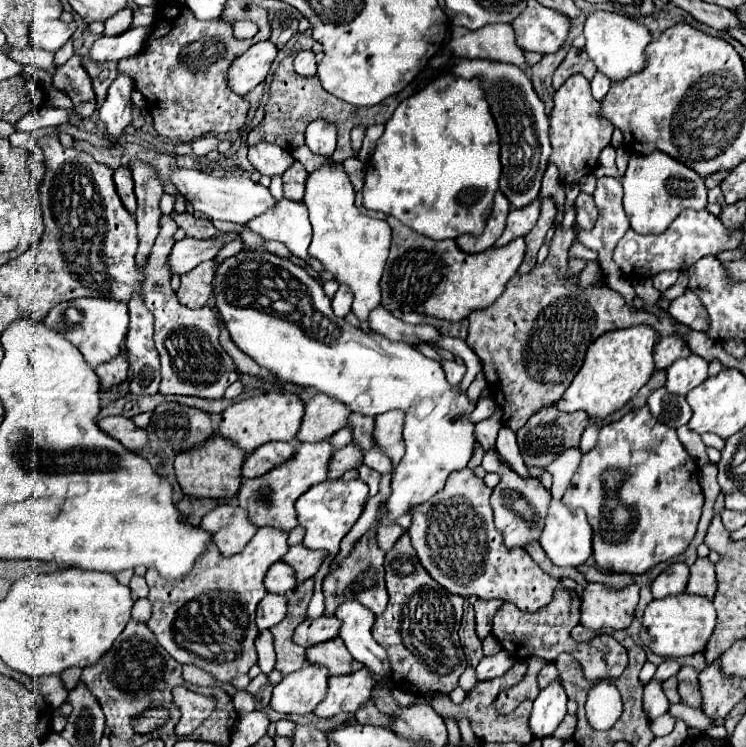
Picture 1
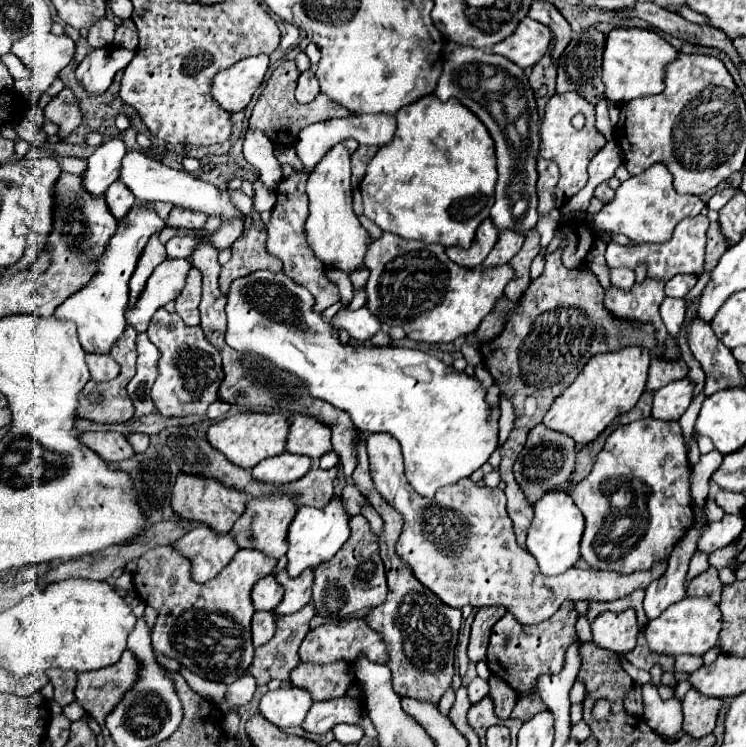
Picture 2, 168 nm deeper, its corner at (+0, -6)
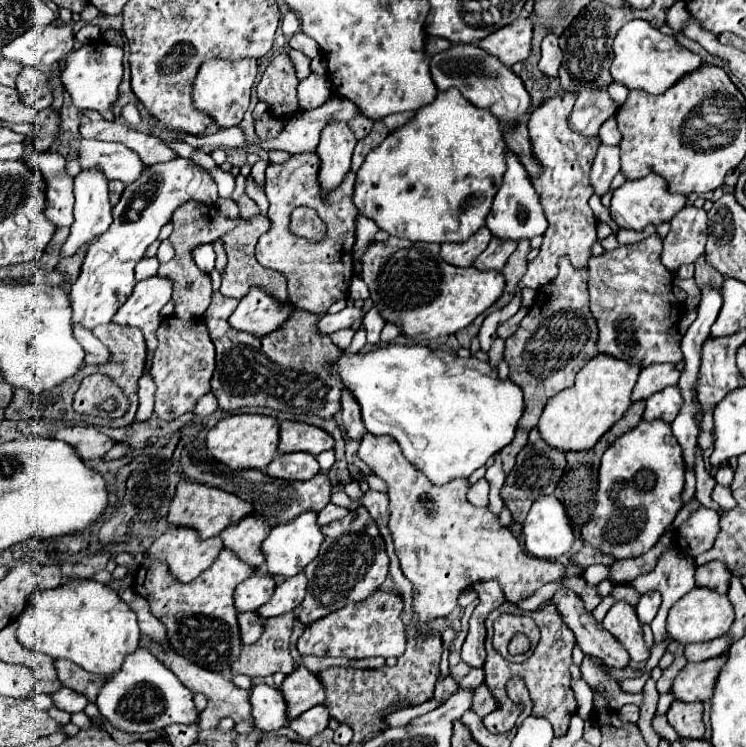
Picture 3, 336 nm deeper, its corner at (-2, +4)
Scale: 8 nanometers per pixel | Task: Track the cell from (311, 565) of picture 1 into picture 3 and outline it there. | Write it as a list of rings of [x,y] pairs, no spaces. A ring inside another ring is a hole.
[[[298,573],[290,579],[286,579],[282,585],[278,585],[272,599],[268,603],[264,603],[256,613],[262,619],[270,619],[270,617],[278,617],[282,613],[294,611],[302,603],[304,591],[306,591],[306,577],[304,577],[304,573]]]

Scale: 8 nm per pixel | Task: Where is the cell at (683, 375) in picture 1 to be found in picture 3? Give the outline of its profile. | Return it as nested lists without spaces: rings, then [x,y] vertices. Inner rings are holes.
[[[678,387],[664,389],[662,393],[656,393],[654,397],[646,399],[646,409],[644,409],[642,419],[646,421],[662,419],[666,423],[672,423],[674,417],[678,415],[680,405],[682,405],[682,395],[678,393]]]

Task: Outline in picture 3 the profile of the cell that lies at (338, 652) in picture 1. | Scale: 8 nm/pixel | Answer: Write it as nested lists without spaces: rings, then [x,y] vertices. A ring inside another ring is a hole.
[[[304,665],[296,667],[280,685],[280,693],[288,705],[286,717],[288,721],[300,717],[304,711],[308,711],[314,705],[322,705],[324,701],[324,689],[316,677],[316,673],[310,673]]]

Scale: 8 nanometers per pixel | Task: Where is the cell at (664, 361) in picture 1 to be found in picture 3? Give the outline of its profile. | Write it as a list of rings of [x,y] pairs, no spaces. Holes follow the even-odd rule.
[[[652,365],[642,369],[638,383],[632,391],[632,401],[646,401],[650,395],[678,383],[680,371],[674,365]]]

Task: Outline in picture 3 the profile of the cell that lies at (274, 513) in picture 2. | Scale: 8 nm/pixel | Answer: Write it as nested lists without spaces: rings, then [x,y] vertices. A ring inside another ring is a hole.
[[[248,515],[242,521],[226,527],[220,533],[220,539],[224,547],[230,549],[244,563],[254,569],[260,569],[264,563],[264,557],[260,555],[260,545],[268,533],[270,527],[266,525],[266,521],[260,521],[258,515]]]

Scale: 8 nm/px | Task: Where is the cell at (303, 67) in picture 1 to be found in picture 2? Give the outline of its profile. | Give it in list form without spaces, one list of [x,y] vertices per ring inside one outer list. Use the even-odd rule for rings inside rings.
[[[310,69],[302,71],[298,79],[298,87],[296,87],[296,99],[300,103],[310,103],[318,93],[320,93],[320,87],[318,87],[314,73]]]

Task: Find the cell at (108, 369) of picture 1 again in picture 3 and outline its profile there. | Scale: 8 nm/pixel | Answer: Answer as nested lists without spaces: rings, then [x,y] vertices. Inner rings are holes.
[[[74,323],[72,325],[72,333],[74,333],[74,339],[82,345],[84,349],[84,361],[86,365],[100,365],[102,361],[106,361],[106,357],[110,355],[108,349],[92,335],[92,331],[84,329],[82,325]]]

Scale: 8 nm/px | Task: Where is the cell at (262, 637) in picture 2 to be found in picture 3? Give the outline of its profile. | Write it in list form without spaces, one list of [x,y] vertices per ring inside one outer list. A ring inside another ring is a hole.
[[[250,611],[250,613],[240,613],[238,615],[238,625],[240,625],[240,639],[242,639],[242,645],[250,645],[254,641],[258,641],[258,637],[262,635],[262,623],[260,623],[260,617]]]

